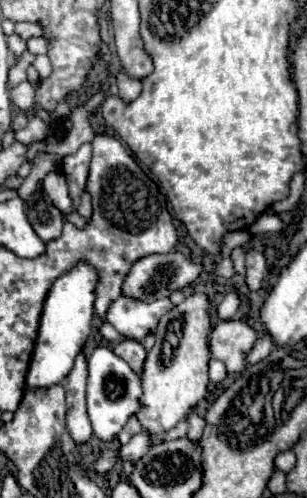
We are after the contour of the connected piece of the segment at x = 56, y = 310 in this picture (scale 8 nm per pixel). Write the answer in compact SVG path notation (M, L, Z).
M76 264L70 272L62 274L50 288L44 310L38 326L38 336L34 342L32 360L26 372L26 390L36 388L50 388L54 384L60 384L70 368L74 366L74 356L82 350L86 344L86 338L92 328L92 316L94 316L94 288L96 288L98 274L88 264Z

